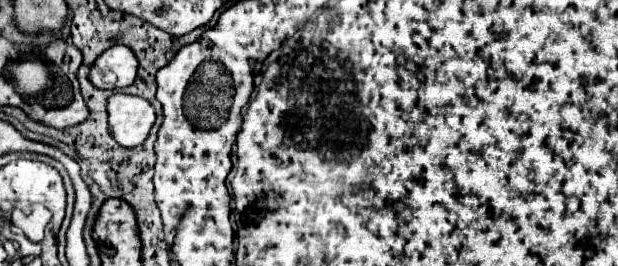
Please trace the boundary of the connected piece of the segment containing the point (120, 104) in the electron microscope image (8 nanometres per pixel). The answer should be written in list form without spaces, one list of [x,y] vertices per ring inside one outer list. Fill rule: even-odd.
[[[112,93],[108,97],[108,127],[110,135],[122,147],[144,143],[154,125],[154,107],[136,95]]]

